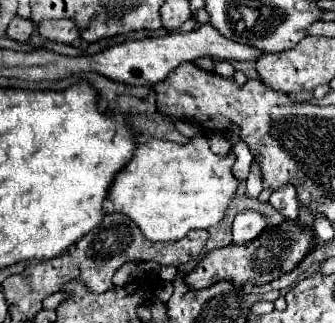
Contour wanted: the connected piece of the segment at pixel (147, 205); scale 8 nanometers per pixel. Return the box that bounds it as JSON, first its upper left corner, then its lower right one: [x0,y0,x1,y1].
[109,136,239,242]

